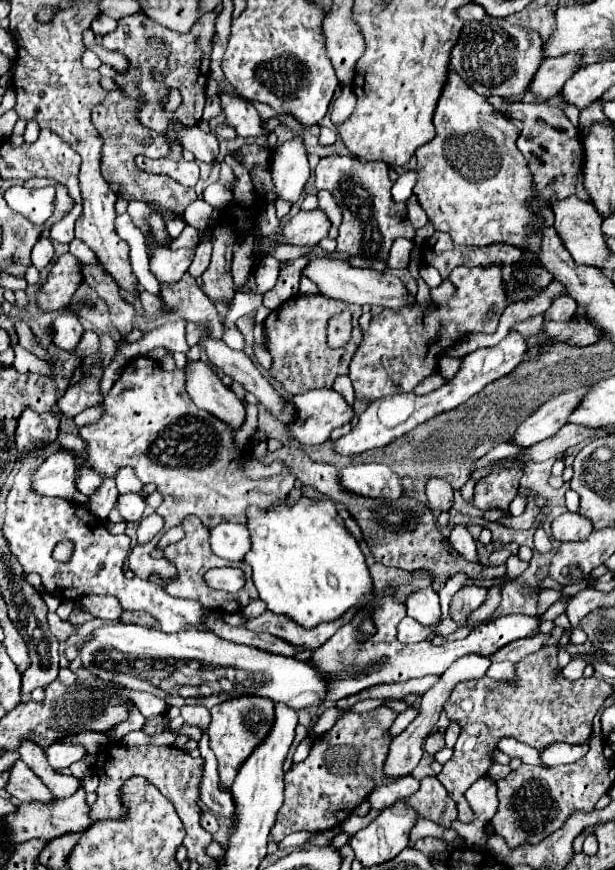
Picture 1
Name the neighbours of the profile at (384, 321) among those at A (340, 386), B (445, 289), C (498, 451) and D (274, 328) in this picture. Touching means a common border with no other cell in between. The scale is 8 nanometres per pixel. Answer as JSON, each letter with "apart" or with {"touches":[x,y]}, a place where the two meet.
{"A":{"touches":[352,384]},"B":{"touches":[451,296]},"C":"apart","D":{"touches":[353,355]}}

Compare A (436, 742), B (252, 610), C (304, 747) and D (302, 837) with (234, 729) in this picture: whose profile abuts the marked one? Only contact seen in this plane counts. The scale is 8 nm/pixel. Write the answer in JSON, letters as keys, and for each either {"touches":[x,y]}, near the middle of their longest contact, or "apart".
{"A":"apart","B":"apart","C":"apart","D":"apart"}

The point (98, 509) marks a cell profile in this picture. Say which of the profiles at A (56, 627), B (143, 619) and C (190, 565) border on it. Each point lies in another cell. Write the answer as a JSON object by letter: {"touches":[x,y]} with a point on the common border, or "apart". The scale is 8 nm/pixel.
{"A":"apart","B":"apart","C":"apart"}

